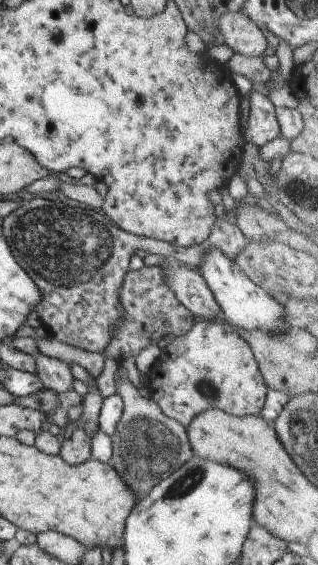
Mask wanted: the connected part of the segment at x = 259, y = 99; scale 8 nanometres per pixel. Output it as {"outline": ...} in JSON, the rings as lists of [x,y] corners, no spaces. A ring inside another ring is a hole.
{"outline":[[[252,90],[246,97],[250,108],[248,121],[243,129],[245,141],[259,147],[267,141],[281,137],[280,127],[275,117],[275,107],[268,101],[268,98]]]}

